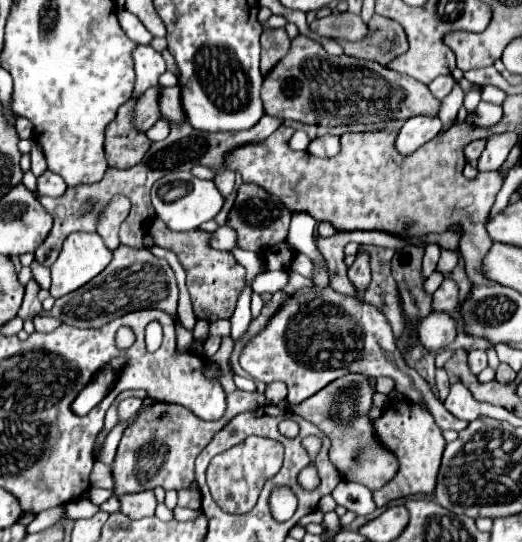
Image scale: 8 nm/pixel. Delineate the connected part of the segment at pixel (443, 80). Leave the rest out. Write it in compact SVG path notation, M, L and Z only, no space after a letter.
M439 76L437 80L433 80L433 82L429 84L429 90L431 90L431 94L433 94L435 98L441 100L441 98L445 98L445 96L451 92L453 84L455 84L453 76Z

